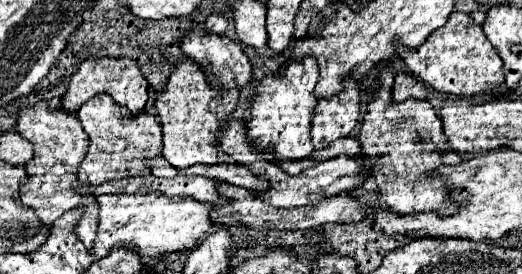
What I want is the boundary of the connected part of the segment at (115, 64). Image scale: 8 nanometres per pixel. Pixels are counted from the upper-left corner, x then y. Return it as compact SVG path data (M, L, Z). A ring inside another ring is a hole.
M90 58L80 64L78 72L72 76L66 94L62 96L62 110L68 114L76 114L80 104L86 104L92 96L106 92L112 96L114 102L128 108L132 116L138 116L148 100L148 82L140 74L140 68L132 60L118 60L118 58Z

